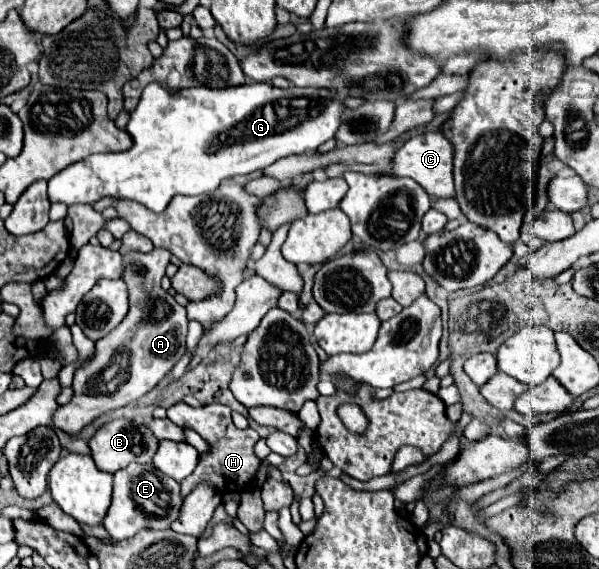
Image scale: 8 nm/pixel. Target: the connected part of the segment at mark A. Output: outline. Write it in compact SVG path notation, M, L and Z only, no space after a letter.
M155 248L151 254L133 252L123 256L123 280L129 288L131 308L125 320L113 332L95 342L93 358L75 370L71 384L73 398L69 404L55 410L55 428L67 434L79 434L99 416L127 406L153 390L183 358L187 350L187 314L185 308L179 306L175 298L161 288L161 278L165 276L165 266L169 264L169 260L171 254L159 248Z

